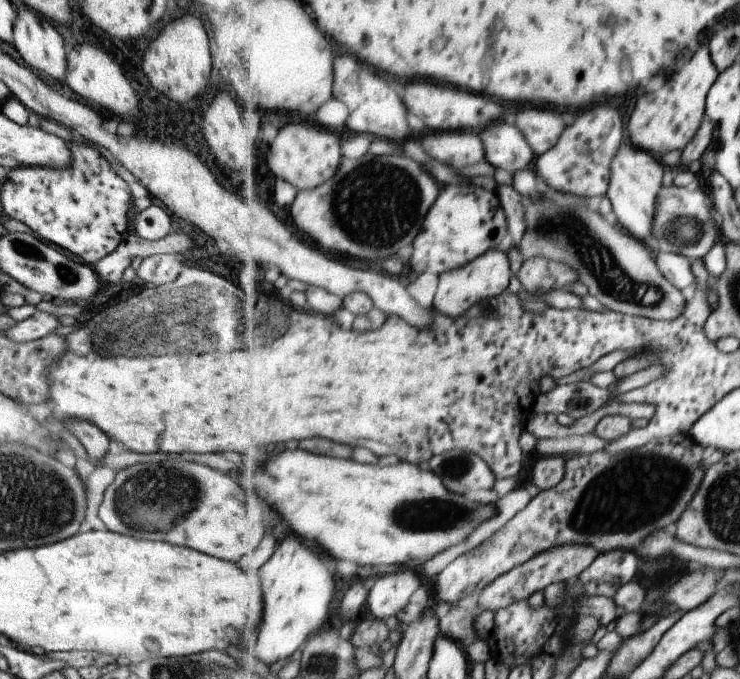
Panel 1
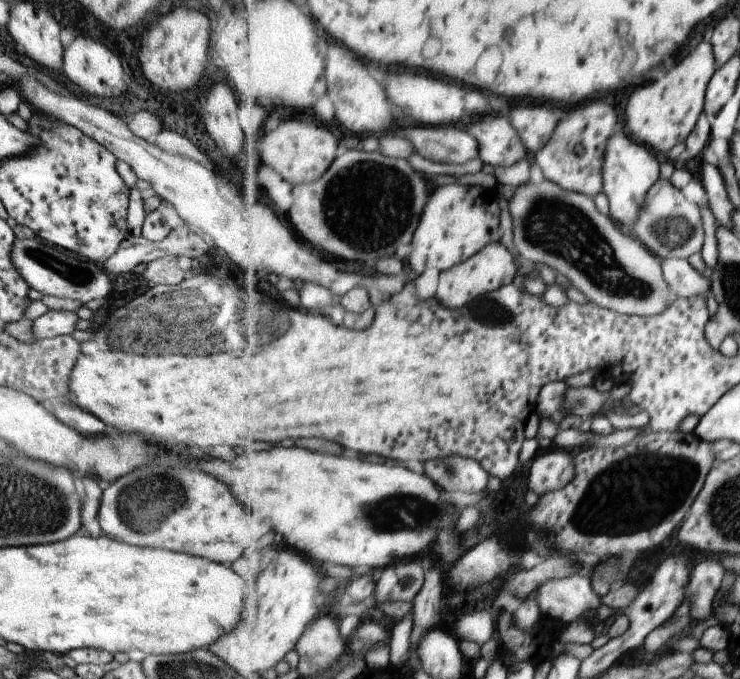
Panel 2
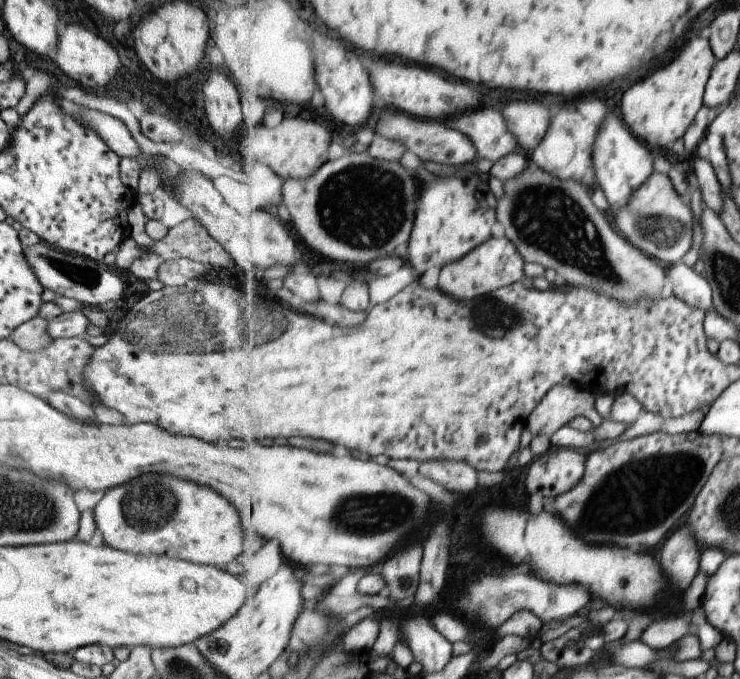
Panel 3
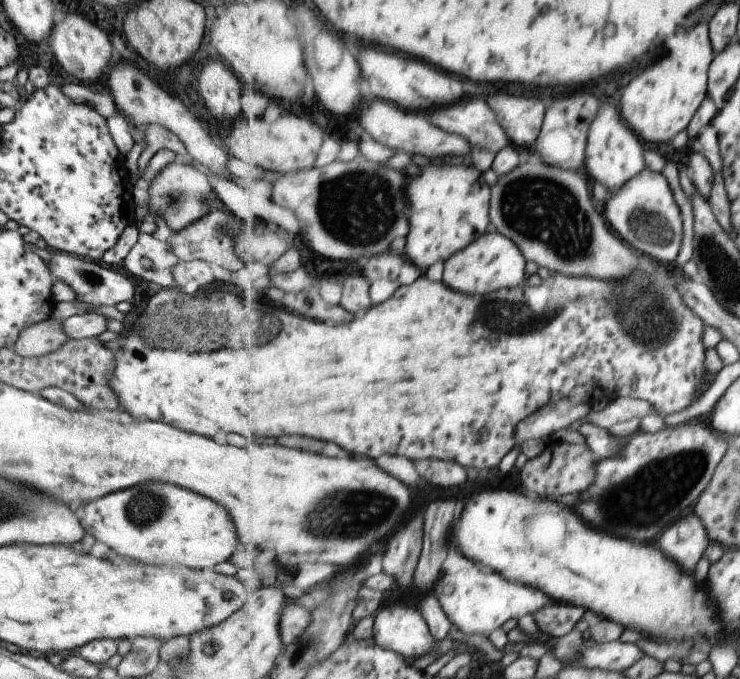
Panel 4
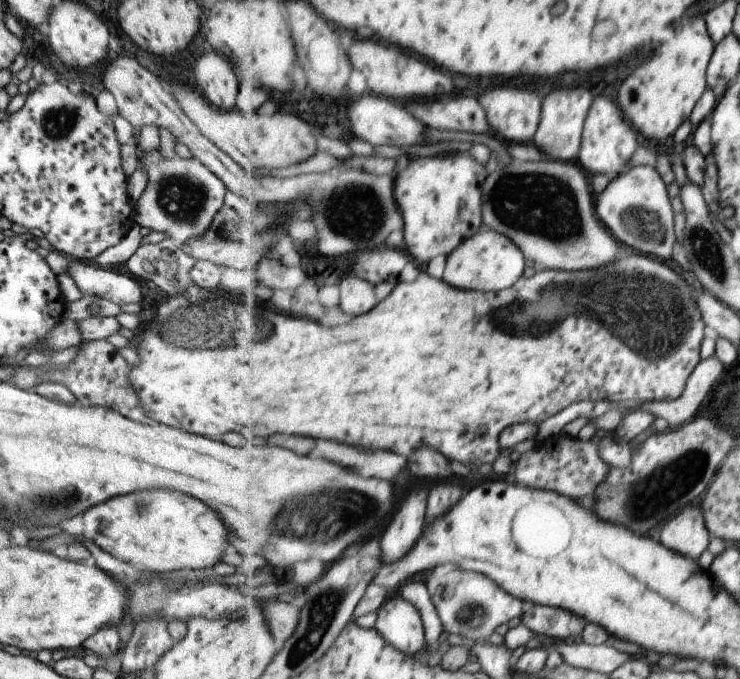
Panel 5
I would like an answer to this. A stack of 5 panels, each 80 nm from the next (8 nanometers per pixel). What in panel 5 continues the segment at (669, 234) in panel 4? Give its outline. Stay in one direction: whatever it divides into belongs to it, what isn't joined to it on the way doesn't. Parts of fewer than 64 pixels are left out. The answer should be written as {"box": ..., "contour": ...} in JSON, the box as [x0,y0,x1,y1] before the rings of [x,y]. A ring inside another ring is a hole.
{"box":[596,165,677,258],"contour":[[[641,165],[619,175],[596,195],[597,213],[615,238],[643,254],[654,254],[658,258],[671,258],[673,244],[677,241],[674,229],[675,212],[671,206],[669,190],[656,167]]]}

